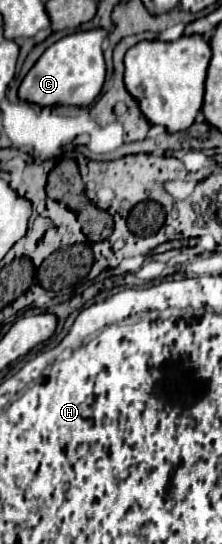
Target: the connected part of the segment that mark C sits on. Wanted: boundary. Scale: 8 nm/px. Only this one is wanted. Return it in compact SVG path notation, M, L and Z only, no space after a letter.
M89 29L71 33L53 43L33 65L19 87L19 97L37 105L91 105L101 93L105 81L105 61L101 43L107 29Z

